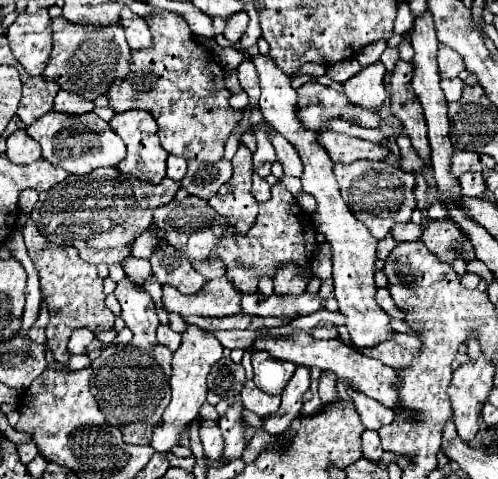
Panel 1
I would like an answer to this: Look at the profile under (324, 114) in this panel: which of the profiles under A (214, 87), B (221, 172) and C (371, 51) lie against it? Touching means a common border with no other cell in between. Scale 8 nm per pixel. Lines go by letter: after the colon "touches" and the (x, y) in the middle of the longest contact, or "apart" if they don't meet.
A: apart
B: apart
C: apart

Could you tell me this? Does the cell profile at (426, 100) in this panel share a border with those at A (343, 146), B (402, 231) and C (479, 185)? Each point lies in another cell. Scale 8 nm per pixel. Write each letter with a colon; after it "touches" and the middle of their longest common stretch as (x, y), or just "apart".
A: apart
B: apart
C: touches (459, 186)

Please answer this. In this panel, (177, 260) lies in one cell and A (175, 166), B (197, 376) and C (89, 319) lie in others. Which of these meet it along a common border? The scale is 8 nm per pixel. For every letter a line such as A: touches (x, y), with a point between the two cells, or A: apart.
A: apart
B: apart
C: apart

